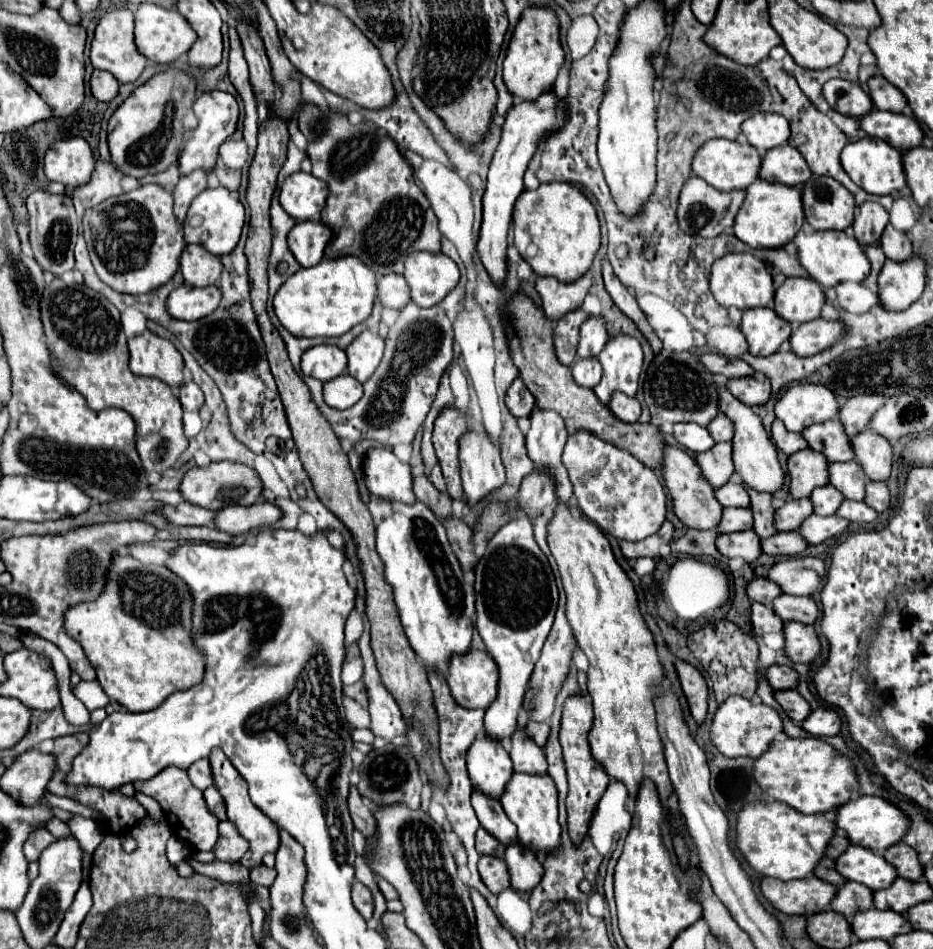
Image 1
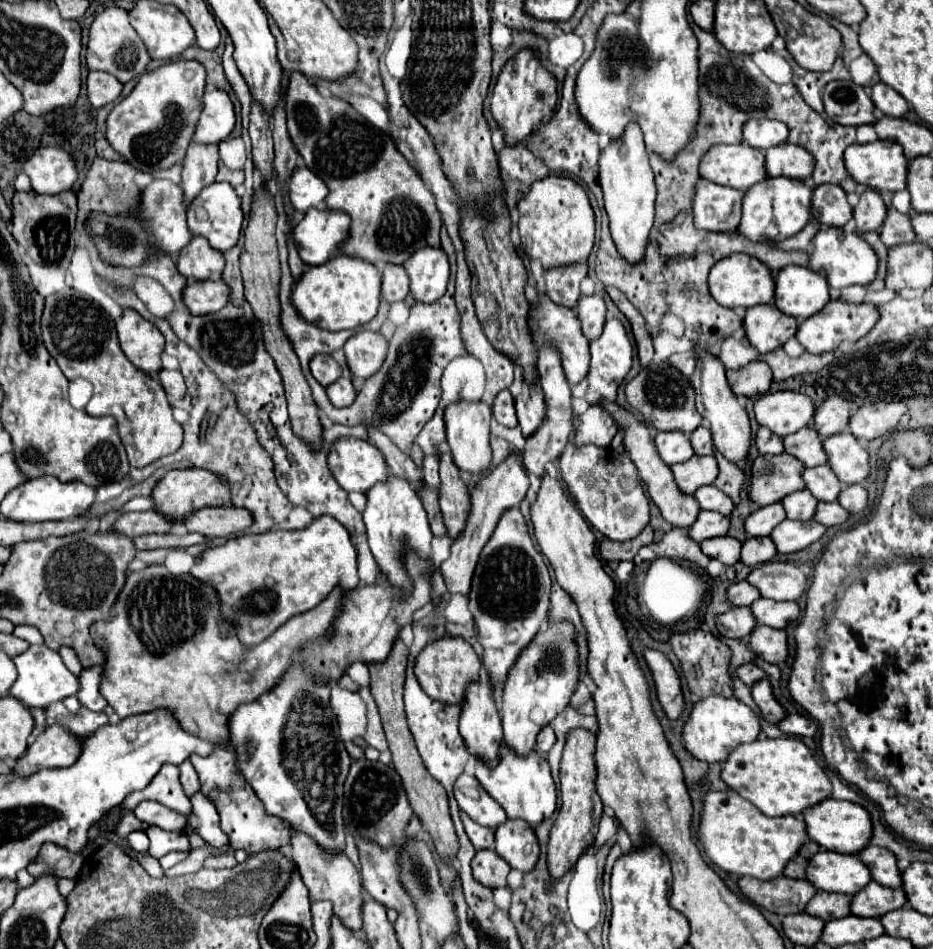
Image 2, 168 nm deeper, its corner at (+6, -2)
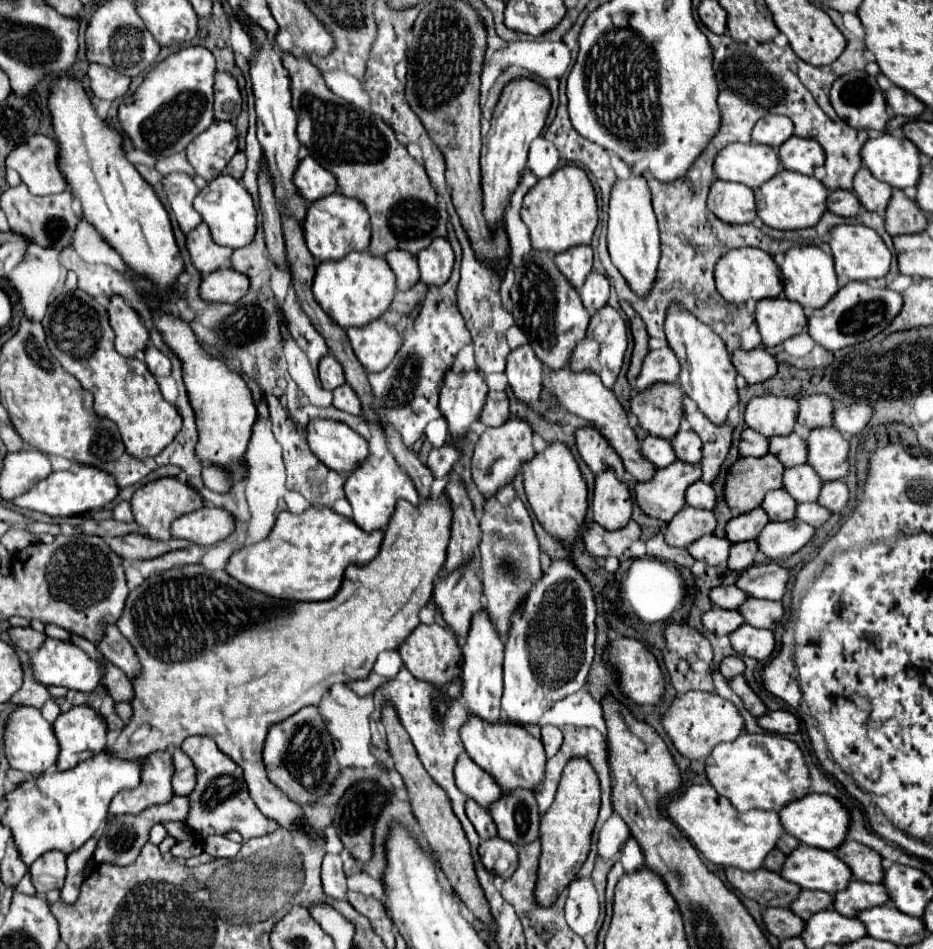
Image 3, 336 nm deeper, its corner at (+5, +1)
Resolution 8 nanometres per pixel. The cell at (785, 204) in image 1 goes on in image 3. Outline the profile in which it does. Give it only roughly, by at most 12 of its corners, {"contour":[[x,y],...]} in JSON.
{"contour":[[781,170],[757,192],[759,218],[777,230],[815,226],[829,190]]}

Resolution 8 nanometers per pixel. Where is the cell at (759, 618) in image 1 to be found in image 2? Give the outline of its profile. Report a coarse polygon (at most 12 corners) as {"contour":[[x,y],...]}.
{"contour":[[750,607],[718,617],[724,637],[744,639],[756,621]]}

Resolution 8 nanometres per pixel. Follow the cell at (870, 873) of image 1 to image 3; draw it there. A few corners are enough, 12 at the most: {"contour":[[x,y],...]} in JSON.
{"contour":[[805,844],[779,874],[801,890],[831,896],[845,890],[851,870],[835,852]]}

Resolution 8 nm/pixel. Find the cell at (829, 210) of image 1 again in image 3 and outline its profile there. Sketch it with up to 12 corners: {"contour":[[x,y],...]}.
{"contour":[[835,190],[827,208],[837,216],[857,216],[855,192]]}

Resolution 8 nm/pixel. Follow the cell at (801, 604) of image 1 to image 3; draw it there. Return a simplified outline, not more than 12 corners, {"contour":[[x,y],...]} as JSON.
{"contour":[[747,598],[737,610],[753,628],[775,630],[781,602]]}

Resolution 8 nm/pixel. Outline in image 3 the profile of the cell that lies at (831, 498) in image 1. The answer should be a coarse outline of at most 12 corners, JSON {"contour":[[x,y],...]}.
{"contour":[[771,490],[761,508],[771,522],[795,518],[797,502],[785,490]]}

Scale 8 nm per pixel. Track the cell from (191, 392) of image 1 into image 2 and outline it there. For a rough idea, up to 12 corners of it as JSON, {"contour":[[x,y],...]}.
{"contour":[[162,369],[160,383],[172,401],[186,395],[182,373]]}

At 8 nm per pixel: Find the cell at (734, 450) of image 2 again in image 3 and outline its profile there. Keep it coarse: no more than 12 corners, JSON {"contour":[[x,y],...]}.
{"contour":[[677,302],[663,330],[681,390],[713,424],[737,404],[725,342]]}

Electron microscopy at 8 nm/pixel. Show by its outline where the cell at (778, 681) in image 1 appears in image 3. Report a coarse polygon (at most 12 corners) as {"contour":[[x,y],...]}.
{"contour":[[737,656],[723,658],[719,672],[729,680],[743,674],[745,664]]}

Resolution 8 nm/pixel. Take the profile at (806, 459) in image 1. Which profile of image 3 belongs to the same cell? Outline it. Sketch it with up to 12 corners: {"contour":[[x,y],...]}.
{"contour":[[773,454],[739,458],[723,496],[739,514],[781,488],[783,464]]}

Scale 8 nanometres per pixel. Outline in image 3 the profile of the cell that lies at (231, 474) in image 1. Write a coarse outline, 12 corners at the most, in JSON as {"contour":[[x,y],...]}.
{"contour":[[177,478],[147,482],[133,494],[141,536],[169,540],[171,522],[203,508]]}

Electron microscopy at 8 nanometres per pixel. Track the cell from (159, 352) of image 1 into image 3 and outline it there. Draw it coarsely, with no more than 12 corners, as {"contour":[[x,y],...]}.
{"contour":[[121,296],[107,312],[115,330],[115,350],[139,356],[149,340],[137,312]]}

